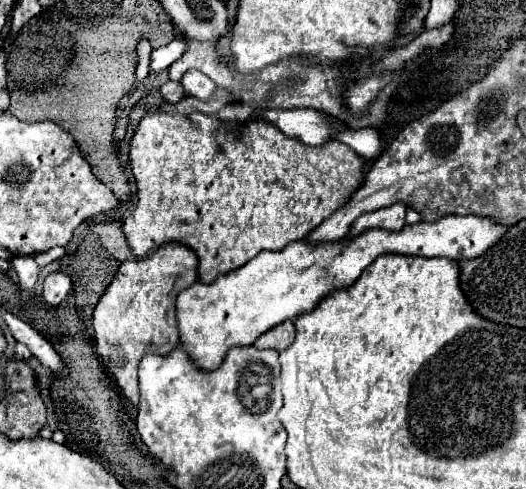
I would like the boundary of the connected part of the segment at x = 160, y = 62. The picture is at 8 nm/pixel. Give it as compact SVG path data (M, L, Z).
M174 39L170 45L154 49L152 57L150 57L152 71L164 71L174 61L178 61L182 55L184 55L184 41L182 39Z

